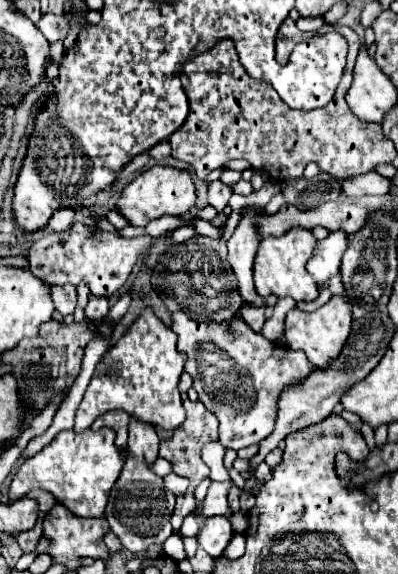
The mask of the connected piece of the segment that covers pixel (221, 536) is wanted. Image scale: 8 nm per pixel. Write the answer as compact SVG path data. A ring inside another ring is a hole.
M214 516L214 518L206 518L204 528L198 534L198 544L212 558L220 558L232 536L234 536L234 530L232 530L230 520Z

